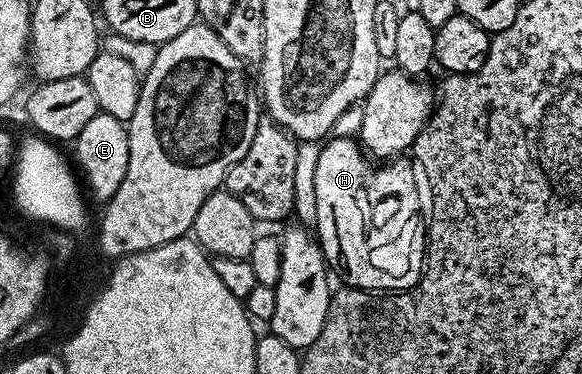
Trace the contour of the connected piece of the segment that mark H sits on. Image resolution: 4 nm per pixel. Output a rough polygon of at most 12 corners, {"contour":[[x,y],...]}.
{"contour":[[353,137],[320,148],[315,238],[340,282],[421,280],[418,172]]}

